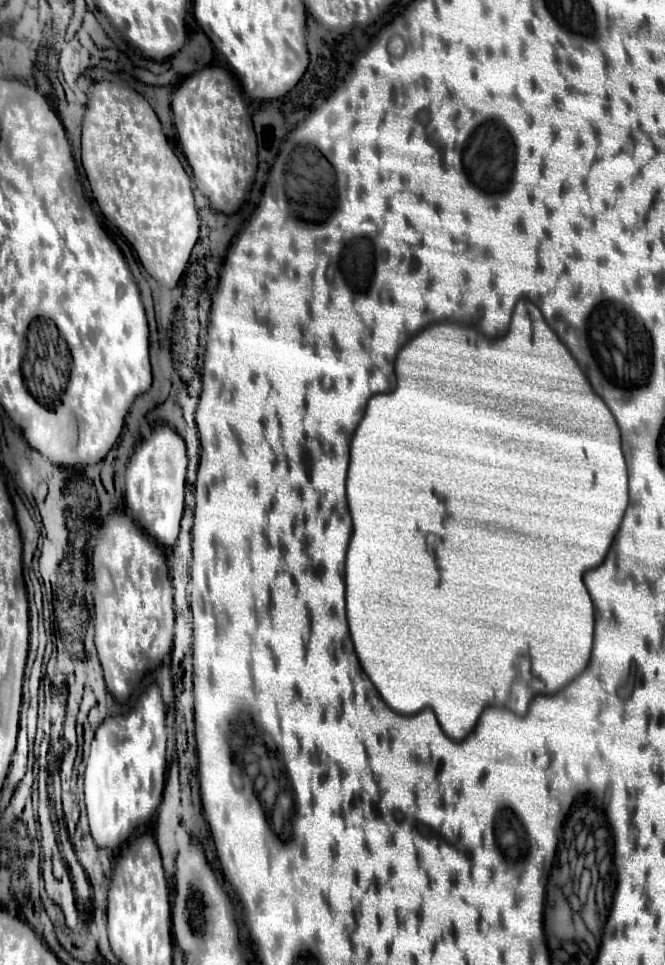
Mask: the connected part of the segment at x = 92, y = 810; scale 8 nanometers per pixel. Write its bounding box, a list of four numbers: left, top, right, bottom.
[84,684,166,850]

